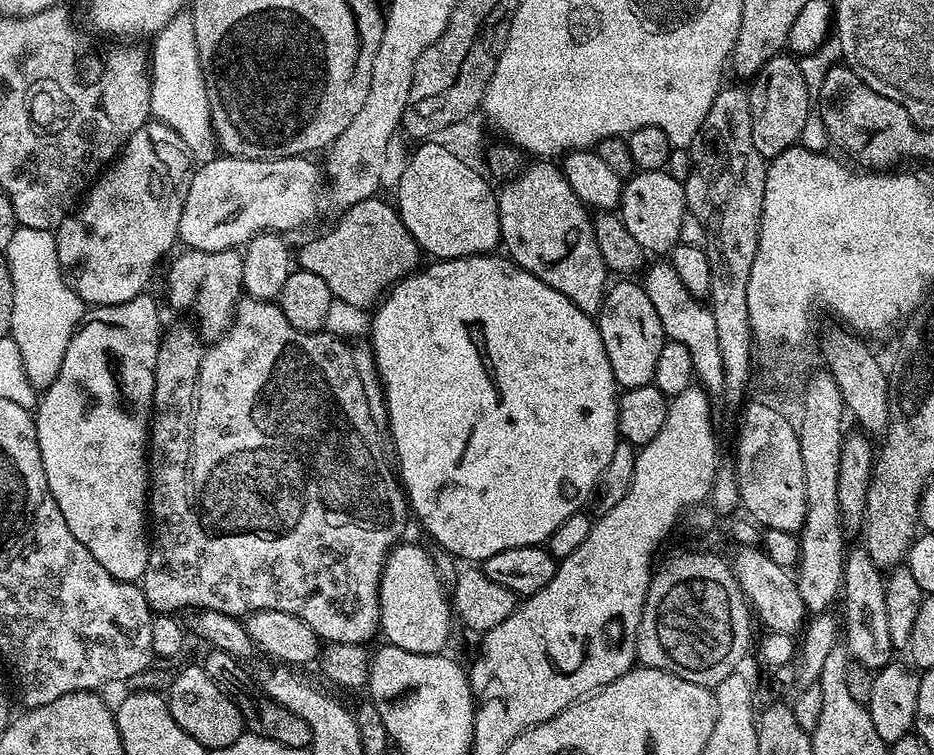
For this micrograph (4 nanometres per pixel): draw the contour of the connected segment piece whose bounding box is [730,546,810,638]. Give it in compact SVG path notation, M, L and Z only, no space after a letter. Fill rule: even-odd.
M740 546L735 550L737 552L730 557L732 573L740 584L740 591L744 593L755 619L760 619L769 628L767 631L777 636L792 638L795 637L795 632L803 633L810 613L802 602L795 575L789 569L772 562L760 546Z

